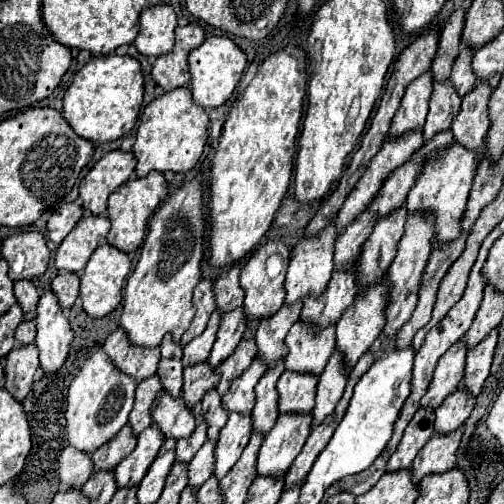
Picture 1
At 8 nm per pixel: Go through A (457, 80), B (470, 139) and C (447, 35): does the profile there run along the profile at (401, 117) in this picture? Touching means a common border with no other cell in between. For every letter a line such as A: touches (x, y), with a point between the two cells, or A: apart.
A: apart
B: apart
C: touches (430, 75)

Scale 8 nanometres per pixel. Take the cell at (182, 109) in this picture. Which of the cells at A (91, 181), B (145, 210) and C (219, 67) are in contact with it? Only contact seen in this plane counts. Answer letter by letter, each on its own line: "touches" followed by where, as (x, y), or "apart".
A: touches (136, 161)
B: touches (149, 172)
C: touches (194, 101)

